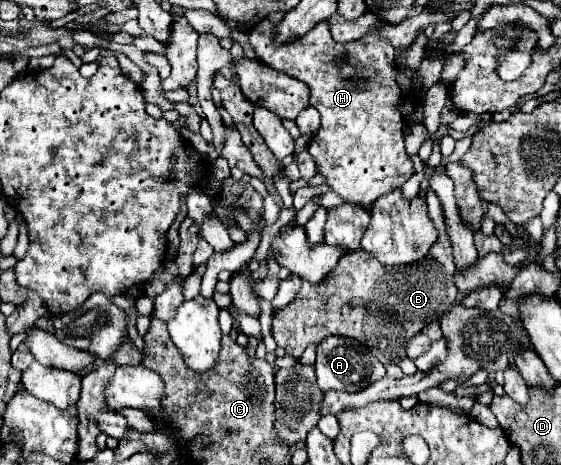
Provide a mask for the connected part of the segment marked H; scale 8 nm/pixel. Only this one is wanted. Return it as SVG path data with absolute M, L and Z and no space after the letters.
M263 19L249 31L249 43L255 49L257 57L271 67L277 67L277 71L285 71L313 87L311 105L321 113L321 127L317 135L309 143L309 153L313 155L317 163L317 173L327 177L327 185L335 193L339 193L347 203L355 205L369 205L381 195L391 193L393 189L399 189L415 171L413 163L405 153L403 145L403 113L401 113L401 101L405 91L397 85L397 67L395 67L395 55L393 47L387 39L379 35L377 29L369 31L363 39L353 43L337 43L331 37L329 21L317 23L313 29L309 29L303 37L289 41L289 43L275 43L275 25L269 19Z

